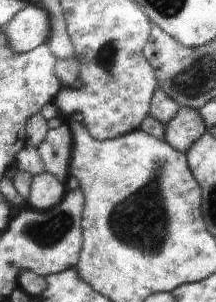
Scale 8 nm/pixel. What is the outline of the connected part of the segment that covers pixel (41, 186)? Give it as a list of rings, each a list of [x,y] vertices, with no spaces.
[[[46,171],[33,176],[32,193],[26,201],[38,211],[46,211],[56,207],[67,191],[66,185]]]

